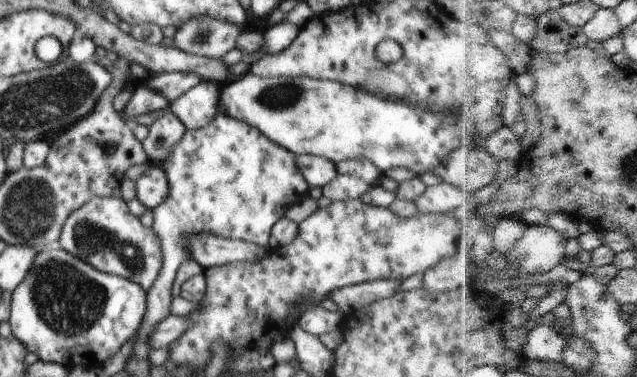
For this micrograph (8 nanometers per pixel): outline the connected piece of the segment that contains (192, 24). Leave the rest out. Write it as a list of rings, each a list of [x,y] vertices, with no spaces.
[[[200,16],[183,23],[173,39],[175,48],[186,53],[222,59],[235,50],[241,32],[242,29],[231,23]]]

